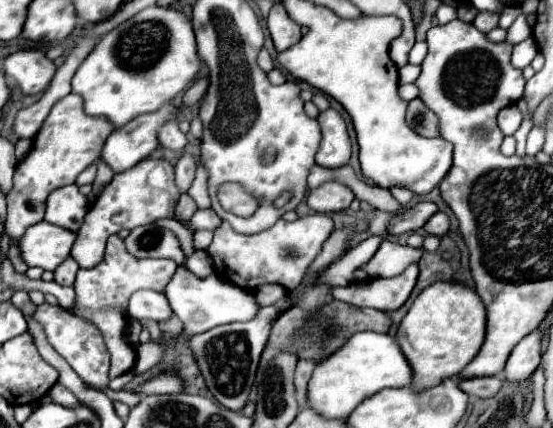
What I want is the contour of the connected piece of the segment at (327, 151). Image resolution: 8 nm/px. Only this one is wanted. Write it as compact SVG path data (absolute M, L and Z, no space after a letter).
M326 110L318 116L322 130L322 144L316 154L316 164L322 168L340 168L350 160L350 136L344 118L336 110Z

